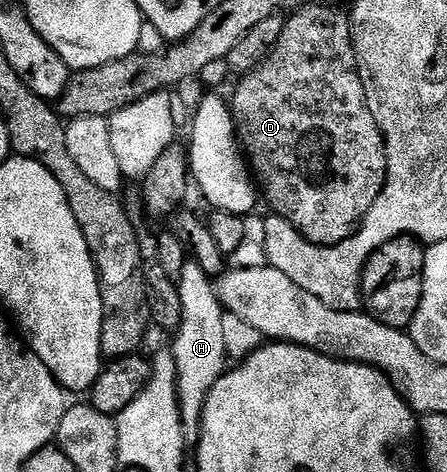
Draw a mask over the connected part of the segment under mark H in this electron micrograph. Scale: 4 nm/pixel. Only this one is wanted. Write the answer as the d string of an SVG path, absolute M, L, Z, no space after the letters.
M188 259L181 275L177 278L181 301L181 321L174 334L175 346L169 352L177 363L177 391L179 392L179 414L183 420L183 438L188 446L199 443L199 428L203 418L205 399L225 372L229 358L225 351L225 338L221 319L224 308L219 304L219 295L212 274Z

